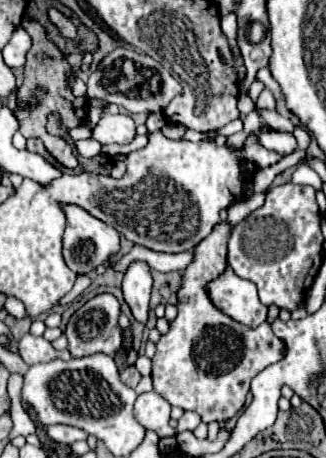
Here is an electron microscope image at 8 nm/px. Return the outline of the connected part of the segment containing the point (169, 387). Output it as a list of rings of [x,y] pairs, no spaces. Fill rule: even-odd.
[[[221,223],[213,229],[213,233],[203,239],[197,247],[195,247],[195,259],[193,263],[187,267],[185,277],[183,277],[183,285],[179,291],[179,315],[175,321],[171,321],[169,325],[169,333],[161,335],[161,339],[157,341],[157,353],[153,357],[153,389],[165,397],[171,405],[181,407],[185,411],[195,411],[201,415],[203,423],[211,423],[211,421],[229,421],[243,405],[245,405],[245,397],[249,393],[249,383],[251,379],[261,373],[265,367],[269,367],[271,363],[277,363],[283,355],[285,355],[285,345],[273,335],[271,325],[263,323],[255,329],[245,327],[237,321],[233,321],[229,315],[221,313],[209,299],[205,283],[209,283],[211,279],[215,279],[217,275],[221,275],[227,267],[227,239],[229,239],[229,225]]]

